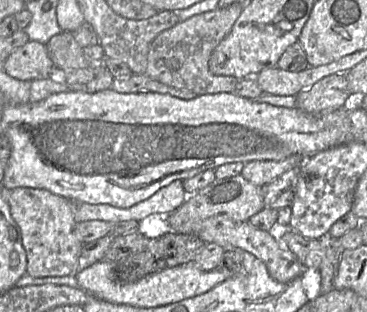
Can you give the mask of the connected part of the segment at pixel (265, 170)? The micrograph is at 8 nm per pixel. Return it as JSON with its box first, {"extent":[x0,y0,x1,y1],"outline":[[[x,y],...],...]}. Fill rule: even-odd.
{"extent":[241,156,308,186],"outline":[[[291,156],[281,161],[253,160],[245,163],[241,175],[256,186],[272,182],[283,173],[301,167],[303,160],[308,157]]]}

